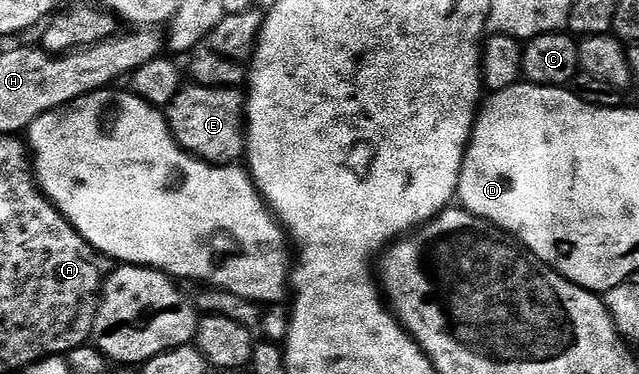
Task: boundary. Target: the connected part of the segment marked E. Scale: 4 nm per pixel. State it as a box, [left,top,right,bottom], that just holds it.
[164,83,247,165]

